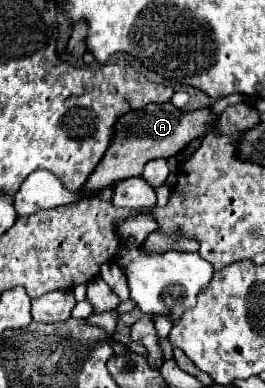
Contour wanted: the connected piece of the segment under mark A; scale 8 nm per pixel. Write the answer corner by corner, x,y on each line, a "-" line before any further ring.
152,103
146,109
128,111
124,117
120,117
114,125
114,135
110,141
108,151
80,189
80,193
92,193
102,191
106,187
112,187
116,181
138,177
142,175
142,169
152,159
168,159
182,151
192,139
206,135
206,123
216,123
216,117
210,113
210,109
198,109
184,113
176,109
172,103

